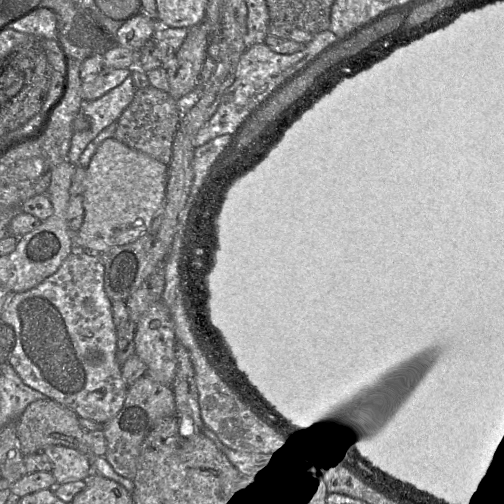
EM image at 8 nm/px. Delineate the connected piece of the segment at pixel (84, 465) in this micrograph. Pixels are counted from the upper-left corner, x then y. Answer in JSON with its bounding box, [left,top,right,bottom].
[42,445,97,484]

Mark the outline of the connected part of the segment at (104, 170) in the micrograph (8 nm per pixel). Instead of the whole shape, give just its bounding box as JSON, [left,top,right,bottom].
[74,138,168,255]

